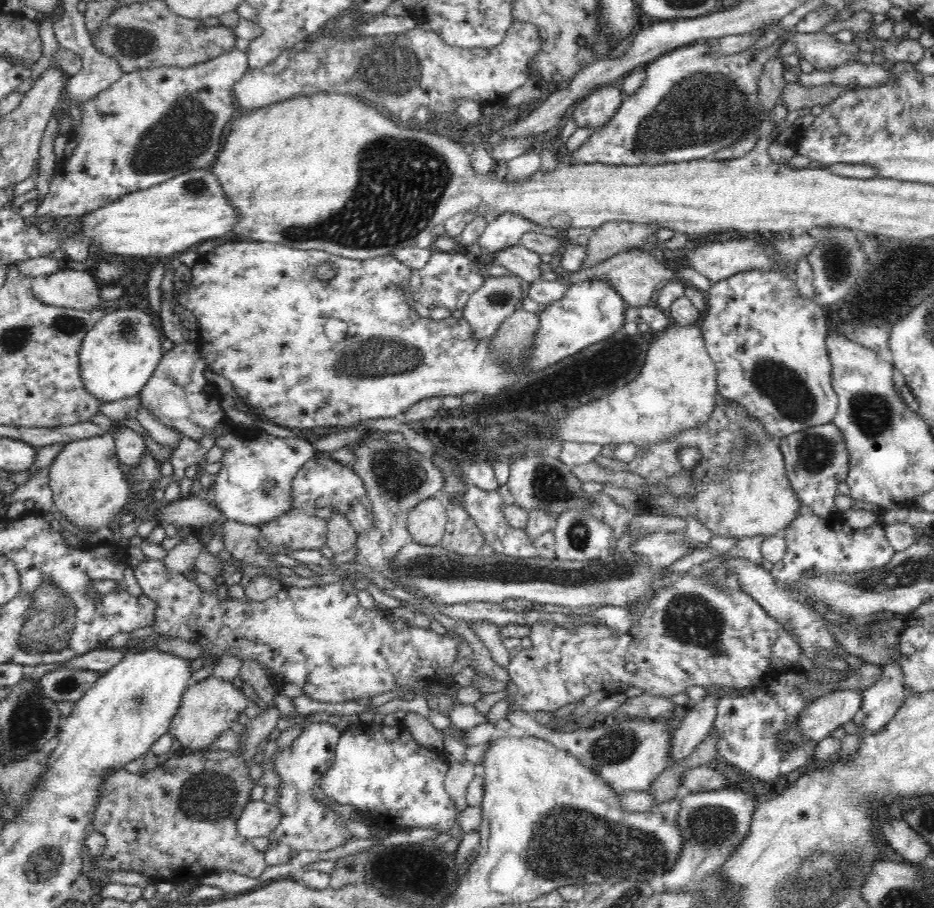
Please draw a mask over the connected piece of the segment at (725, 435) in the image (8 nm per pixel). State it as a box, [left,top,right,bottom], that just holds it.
[627,393,802,539]

